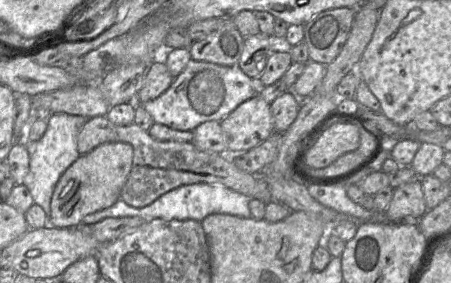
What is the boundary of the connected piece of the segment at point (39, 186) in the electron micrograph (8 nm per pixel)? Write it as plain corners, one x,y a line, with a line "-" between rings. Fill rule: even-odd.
66,113
51,114
47,119
47,130
41,139
26,143
30,164
23,184
29,189
34,203
41,206
47,216
51,212
51,198
59,178
80,157
77,136
87,119

